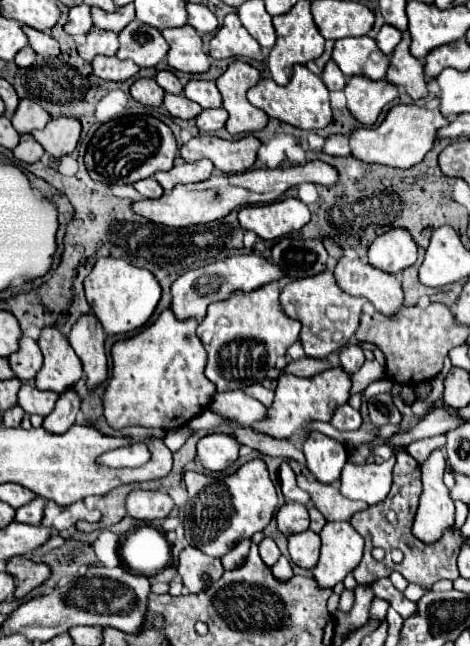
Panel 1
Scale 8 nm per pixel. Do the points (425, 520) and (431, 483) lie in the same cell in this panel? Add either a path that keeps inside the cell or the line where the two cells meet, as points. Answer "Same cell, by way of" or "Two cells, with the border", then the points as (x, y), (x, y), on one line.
Same cell, by way of (440, 492)

